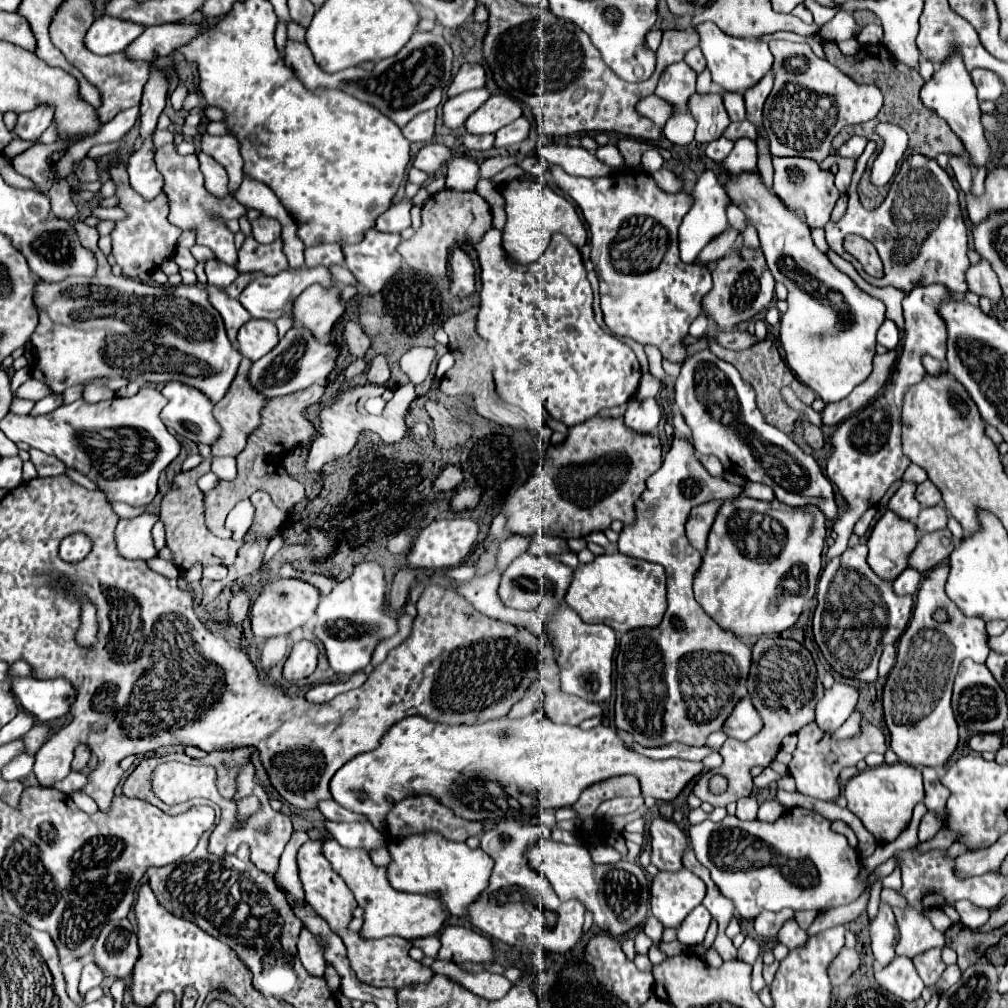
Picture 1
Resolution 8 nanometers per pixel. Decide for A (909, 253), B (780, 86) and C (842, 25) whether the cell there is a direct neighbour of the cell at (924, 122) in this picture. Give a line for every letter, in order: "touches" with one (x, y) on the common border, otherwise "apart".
A: touches (920, 154)
B: touches (859, 83)
C: touches (830, 40)

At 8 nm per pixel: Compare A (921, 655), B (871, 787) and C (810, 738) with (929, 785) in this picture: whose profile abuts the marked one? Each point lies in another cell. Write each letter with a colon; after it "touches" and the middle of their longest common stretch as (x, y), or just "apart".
A: touches (930, 767)
B: touches (922, 784)
C: apart

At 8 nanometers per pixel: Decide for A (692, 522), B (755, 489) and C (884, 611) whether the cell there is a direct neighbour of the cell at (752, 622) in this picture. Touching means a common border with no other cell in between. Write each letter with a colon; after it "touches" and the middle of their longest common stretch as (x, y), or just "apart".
A: touches (711, 526)
B: touches (756, 498)
C: touches (818, 580)

